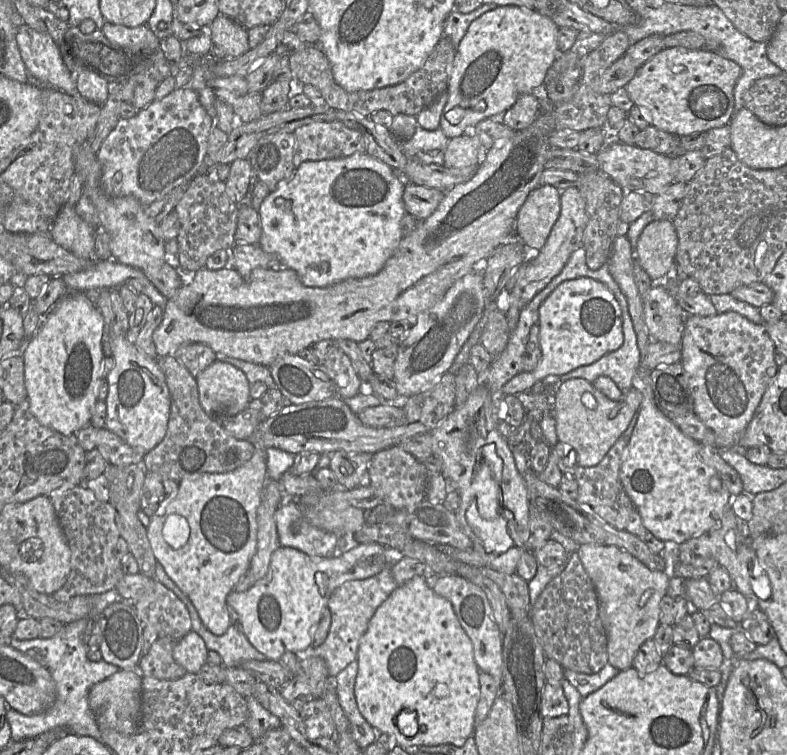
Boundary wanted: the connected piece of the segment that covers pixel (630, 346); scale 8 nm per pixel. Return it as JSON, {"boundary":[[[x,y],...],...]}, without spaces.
{"boundary":[[[608,262],[603,264],[599,269],[595,270],[595,276],[599,279],[599,282],[603,283],[607,286],[607,288],[611,291],[613,296],[615,297],[616,301],[618,302],[621,314],[622,314],[622,326],[623,326],[623,334],[624,334],[624,341],[622,346],[610,353],[605,354],[596,362],[578,367],[572,370],[569,373],[563,374],[561,376],[554,376],[550,375],[546,377],[542,382],[545,385],[557,385],[559,386],[562,382],[572,379],[572,378],[583,378],[588,382],[592,383],[599,377],[599,376],[608,376],[610,377],[619,389],[624,393],[630,390],[633,387],[633,378],[637,375],[640,367],[640,351],[637,345],[637,338],[633,328],[632,320],[628,311],[628,304],[624,294],[621,292],[618,284],[612,278],[608,268]]]}

